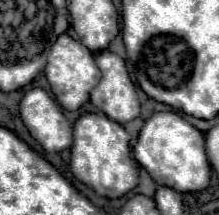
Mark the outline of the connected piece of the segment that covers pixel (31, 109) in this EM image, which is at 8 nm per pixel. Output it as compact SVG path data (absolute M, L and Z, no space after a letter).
M30 89L24 93L24 97L20 101L20 117L22 117L24 125L28 127L30 135L42 145L44 151L60 153L72 145L72 125L62 115L60 105L56 101L52 101L52 97L44 89Z

